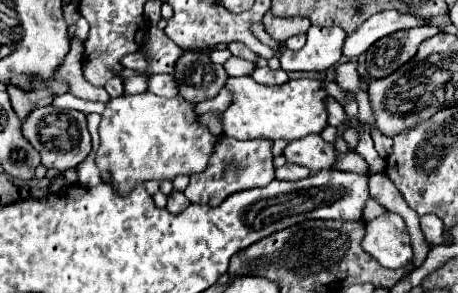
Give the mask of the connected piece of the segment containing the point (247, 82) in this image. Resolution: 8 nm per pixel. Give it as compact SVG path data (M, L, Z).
M251 76L227 78L225 88L231 92L231 104L227 110L219 112L223 134L249 140L249 138L269 138L269 140L297 140L307 134L319 134L327 124L327 112L323 98L327 96L319 80L289 80L281 86L257 84Z

